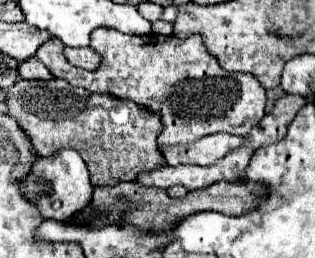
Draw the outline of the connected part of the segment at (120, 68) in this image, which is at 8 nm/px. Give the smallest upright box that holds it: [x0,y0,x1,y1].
[36,28,266,148]

